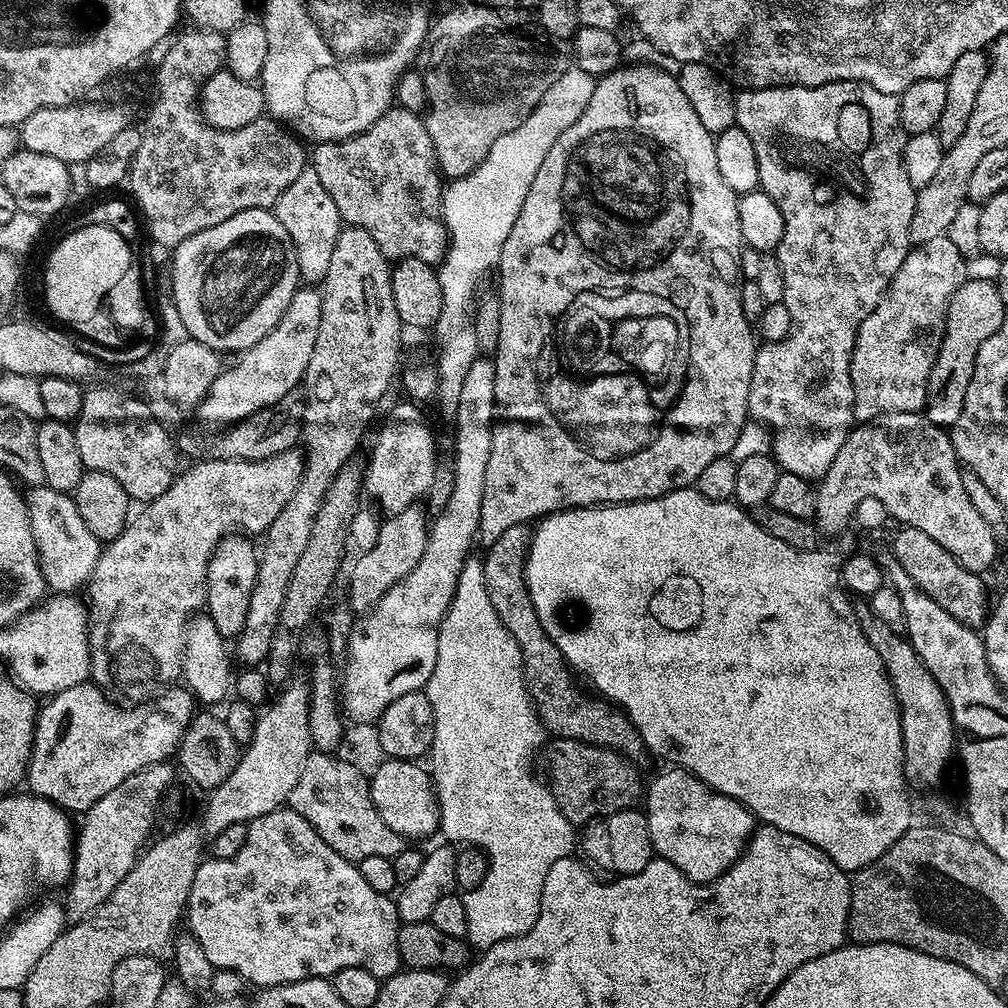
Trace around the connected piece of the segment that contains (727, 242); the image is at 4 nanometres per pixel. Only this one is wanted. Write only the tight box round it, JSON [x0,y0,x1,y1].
[478,64,758,550]

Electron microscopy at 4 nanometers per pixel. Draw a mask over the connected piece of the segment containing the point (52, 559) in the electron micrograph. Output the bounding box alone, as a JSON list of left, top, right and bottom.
[26,486,102,594]

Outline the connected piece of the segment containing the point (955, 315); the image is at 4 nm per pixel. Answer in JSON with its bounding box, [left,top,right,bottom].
[924,278,1006,430]

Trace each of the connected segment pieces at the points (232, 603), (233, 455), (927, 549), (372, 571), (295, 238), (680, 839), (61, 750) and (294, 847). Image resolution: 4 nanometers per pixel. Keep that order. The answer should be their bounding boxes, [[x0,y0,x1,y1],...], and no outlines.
[[206,534,257,638],[178,391,304,460],[891,526,990,629],[346,506,429,614],[274,166,342,286],[646,766,754,884],[26,682,194,814],[187,806,402,989]]

